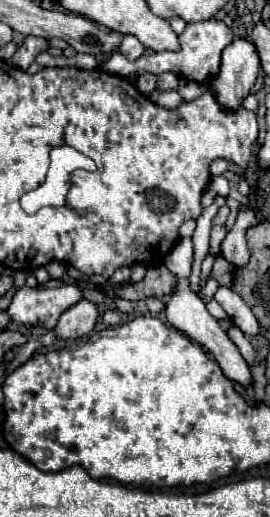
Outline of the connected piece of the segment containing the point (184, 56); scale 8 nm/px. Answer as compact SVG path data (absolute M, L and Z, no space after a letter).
M207 19L207 21L199 21L199 23L187 23L185 31L179 35L179 49L177 51L149 53L137 61L127 61L127 59L123 59L123 55L115 53L109 57L109 61L103 65L103 69L107 73L119 75L119 77L127 77L131 73L165 73L165 71L171 71L171 73L185 77L189 81L207 83L207 81L211 81L211 77L217 75L219 65L221 65L221 51L233 43L233 37L235 35L233 35L231 27L227 27L223 21Z

